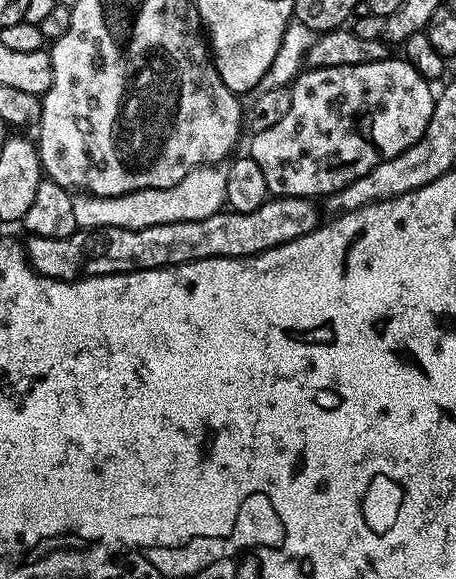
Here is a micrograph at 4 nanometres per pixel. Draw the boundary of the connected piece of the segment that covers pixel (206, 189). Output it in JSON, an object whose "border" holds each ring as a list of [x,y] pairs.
{"border":[[[205,164],[195,168],[181,182],[164,188],[146,188],[120,196],[93,196],[90,194],[73,195],[73,215],[77,217],[77,229],[108,228],[144,228],[161,226],[165,222],[197,222],[213,214],[224,211],[226,167],[219,164]]]}

